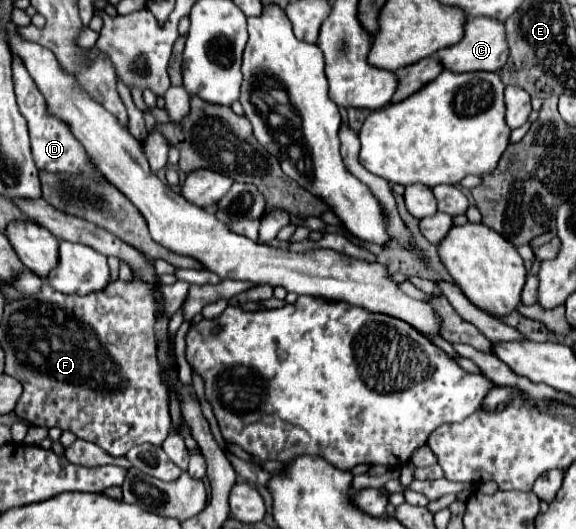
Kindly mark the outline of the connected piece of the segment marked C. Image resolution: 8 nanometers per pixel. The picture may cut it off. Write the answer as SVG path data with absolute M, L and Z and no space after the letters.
M468 19L464 23L464 37L442 51L436 53L442 67L454 73L466 71L500 71L508 59L508 47L504 39L504 25L494 23L492 19Z

